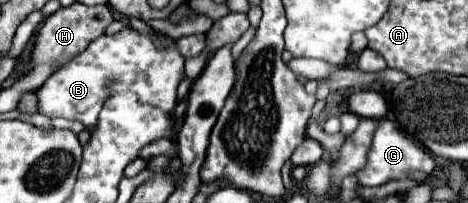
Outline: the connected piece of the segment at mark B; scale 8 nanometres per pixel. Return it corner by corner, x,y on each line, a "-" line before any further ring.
126,26
118,34
100,36
72,62
54,72
44,86
36,90
38,112
48,118
62,116
68,120
80,120
86,128
94,128
106,98
120,90
134,92
144,98
144,102
170,112
176,106
176,88
182,76
184,56
178,52
174,40
170,46
160,48
154,44
152,34
140,34

